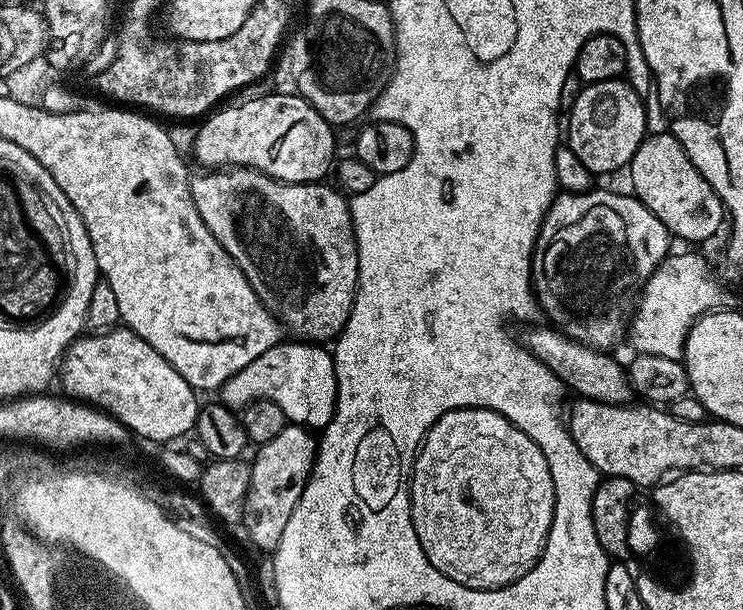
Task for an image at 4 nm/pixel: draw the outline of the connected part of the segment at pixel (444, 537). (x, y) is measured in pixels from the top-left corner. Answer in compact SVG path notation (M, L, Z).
M499 409L488 412L456 412L446 416L430 434L430 440L426 444L426 450L422 458L418 458L418 474L416 474L416 486L414 486L414 514L416 521L412 526L418 526L420 533L416 536L422 538L422 546L426 548L426 558L430 566L434 566L437 576L446 578L446 582L455 582L457 586L466 586L466 590L498 590L510 586L526 586L530 579L530 570L538 566L540 556L546 554L546 542L550 534L550 526L554 522L554 478L550 474L550 462L546 462L546 454L542 454L538 442L522 426L516 425L512 417L507 413L499 412Z

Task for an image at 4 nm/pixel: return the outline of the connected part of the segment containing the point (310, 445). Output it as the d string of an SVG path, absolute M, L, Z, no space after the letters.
M289 422L282 434L259 445L257 452L260 453L256 461L251 461L252 477L248 497L244 500L242 528L248 531L249 542L265 554L275 552L278 542L282 542L286 522L290 522L290 514L294 514L294 506L298 506L298 498L312 473L312 465L316 463L317 447L317 437L309 429L303 424Z

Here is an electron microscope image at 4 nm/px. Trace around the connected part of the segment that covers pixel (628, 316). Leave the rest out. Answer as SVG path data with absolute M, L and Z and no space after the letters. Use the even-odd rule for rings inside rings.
M596 191L565 192L553 200L540 227L536 250L532 253L532 286L539 311L543 315L545 312L553 320L549 321L569 340L591 348L612 350L629 331L644 283L670 255L670 233L667 226L635 195Z

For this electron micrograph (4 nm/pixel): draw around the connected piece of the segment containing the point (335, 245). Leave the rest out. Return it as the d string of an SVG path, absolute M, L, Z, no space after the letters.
M233 166L201 173L190 180L194 206L198 206L198 214L202 214L202 222L206 222L210 234L218 238L226 254L230 254L242 274L246 274L254 294L258 294L268 313L279 320L287 335L289 332L297 336L292 337L297 341L335 341L352 313L358 282L356 235L345 193L335 187L327 188L324 182L287 184L252 168Z

